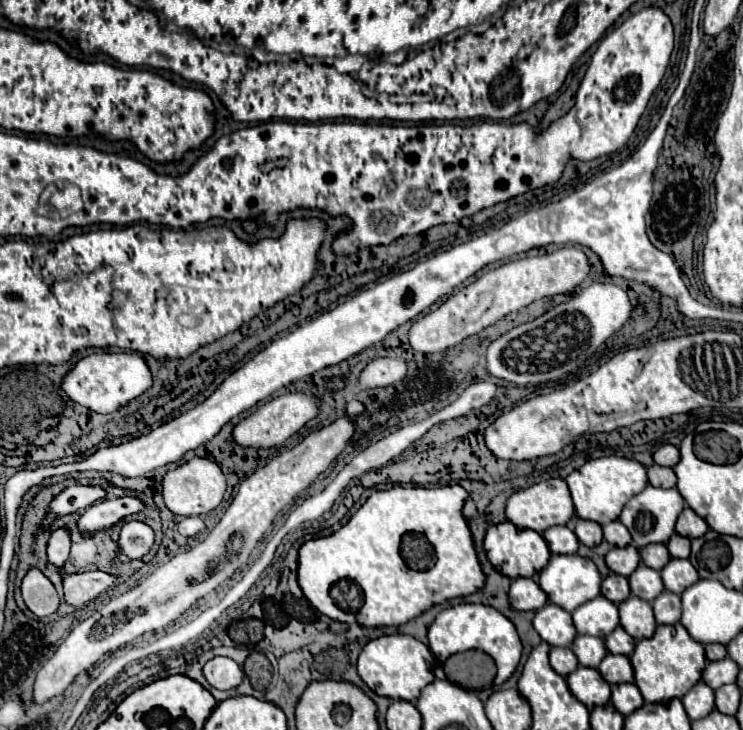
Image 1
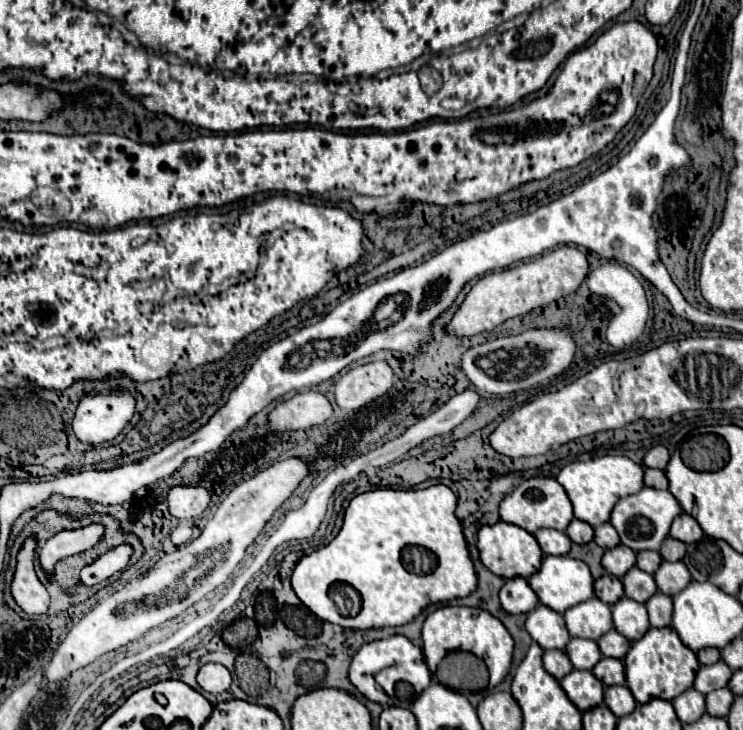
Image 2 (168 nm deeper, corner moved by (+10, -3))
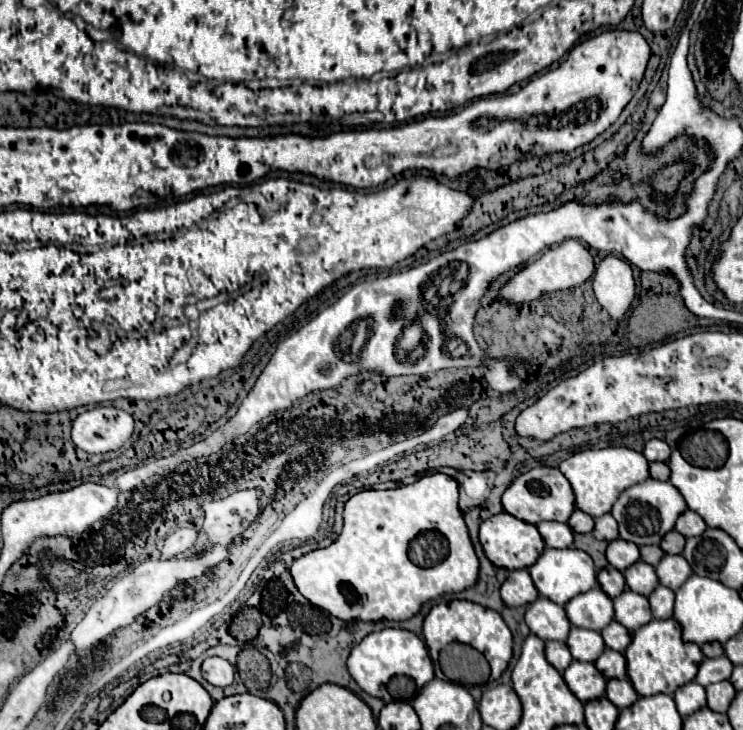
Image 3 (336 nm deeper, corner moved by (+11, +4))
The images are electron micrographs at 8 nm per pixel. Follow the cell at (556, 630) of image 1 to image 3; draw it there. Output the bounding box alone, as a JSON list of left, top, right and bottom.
[526,596,570,642]

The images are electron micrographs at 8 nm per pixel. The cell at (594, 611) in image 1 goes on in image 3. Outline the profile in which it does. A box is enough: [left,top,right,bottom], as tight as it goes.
[564,588,614,632]

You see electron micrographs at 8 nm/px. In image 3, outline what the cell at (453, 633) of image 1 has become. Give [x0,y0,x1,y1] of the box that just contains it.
[424,600,512,680]

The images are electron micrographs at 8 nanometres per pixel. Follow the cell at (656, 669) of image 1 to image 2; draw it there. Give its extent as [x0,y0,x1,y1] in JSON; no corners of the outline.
[625,627,699,703]

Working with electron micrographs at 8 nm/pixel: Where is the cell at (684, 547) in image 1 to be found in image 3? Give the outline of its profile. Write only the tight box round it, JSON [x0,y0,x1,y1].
[660,530,686,554]

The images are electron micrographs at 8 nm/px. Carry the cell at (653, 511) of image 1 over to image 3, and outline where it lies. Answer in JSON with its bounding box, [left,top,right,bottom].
[612,478,686,546]

